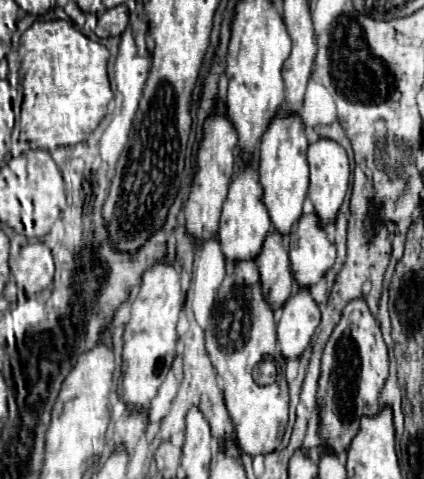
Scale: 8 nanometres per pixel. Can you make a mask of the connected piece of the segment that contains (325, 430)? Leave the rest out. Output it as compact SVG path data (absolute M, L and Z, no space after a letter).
M356 298L346 304L342 320L334 328L324 354L322 374L318 382L318 406L320 406L320 434L324 436L324 450L342 452L358 432L362 416L374 416L378 406L378 394L388 378L388 350L380 332L376 316L370 312L364 298Z

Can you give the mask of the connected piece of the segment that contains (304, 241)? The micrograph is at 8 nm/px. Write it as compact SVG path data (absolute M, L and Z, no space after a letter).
M316 212L302 214L288 240L292 276L296 284L314 286L336 260L336 246L322 228Z

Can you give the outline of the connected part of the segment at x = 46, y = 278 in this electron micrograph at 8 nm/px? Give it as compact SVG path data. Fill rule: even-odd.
M40 240L26 244L20 252L20 268L28 276L24 284L24 290L28 294L44 290L46 286L52 284L54 278L54 262L50 248Z

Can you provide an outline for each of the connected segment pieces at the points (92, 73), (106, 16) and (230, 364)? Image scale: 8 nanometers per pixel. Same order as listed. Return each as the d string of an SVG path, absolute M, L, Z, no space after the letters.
M37 20L20 38L22 76L22 112L20 130L32 146L54 150L58 146L78 144L106 116L108 102L114 98L108 82L108 48L88 40L66 20Z
M120 4L120 6L104 12L98 18L94 32L98 38L119 37L125 31L126 26L128 26L128 8L124 4Z
M228 260L224 282L218 288L218 298L212 306L208 326L204 330L206 352L224 378L224 400L234 422L234 436L246 454L266 454L280 446L284 428L288 424L288 382L274 382L270 386L258 386L252 380L252 368L264 360L268 354L274 354L276 340L276 322L274 310L268 304L262 286L258 260Z

